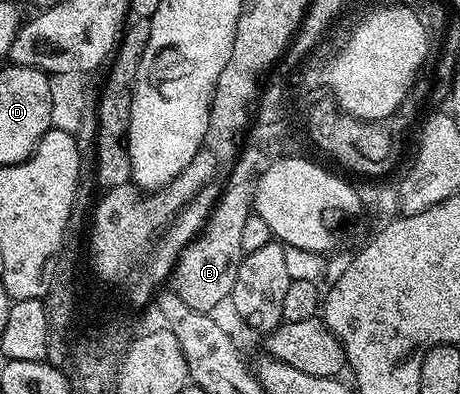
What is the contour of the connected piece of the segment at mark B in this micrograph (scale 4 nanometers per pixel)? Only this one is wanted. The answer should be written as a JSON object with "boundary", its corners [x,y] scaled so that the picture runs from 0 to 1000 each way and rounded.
{"boundary":[[[493,447],[489,475],[474,513],[439,584],[391,642],[380,695],[396,701],[396,746],[409,774],[448,797],[470,789],[470,779],[498,756],[517,701],[520,673],[530,640],[522,622],[530,571],[548,551],[550,492],[557,482],[554,447],[509,454]]]}

